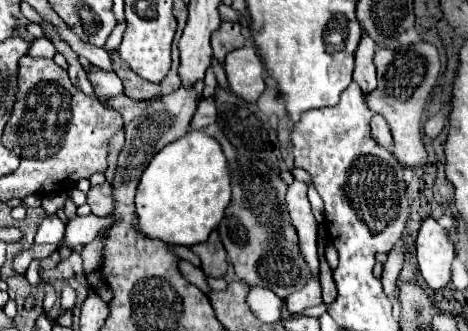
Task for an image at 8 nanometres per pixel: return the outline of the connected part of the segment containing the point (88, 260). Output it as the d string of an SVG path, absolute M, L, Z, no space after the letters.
M105 230L83 248L81 258L83 258L83 276L87 276L89 272L97 270L101 264L101 250L103 250L103 238L105 238Z

